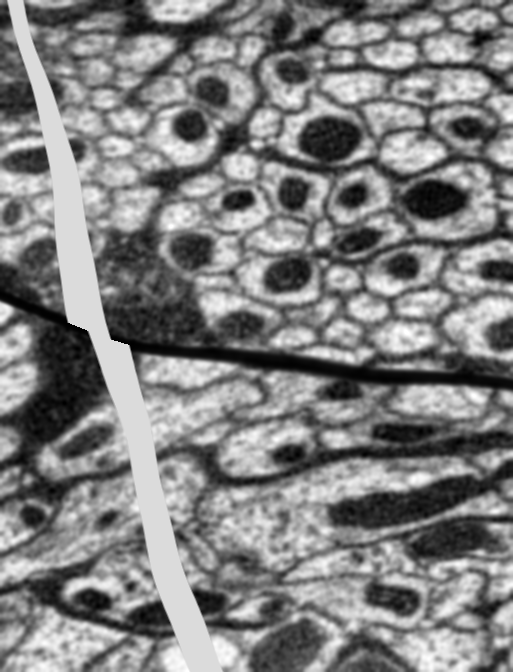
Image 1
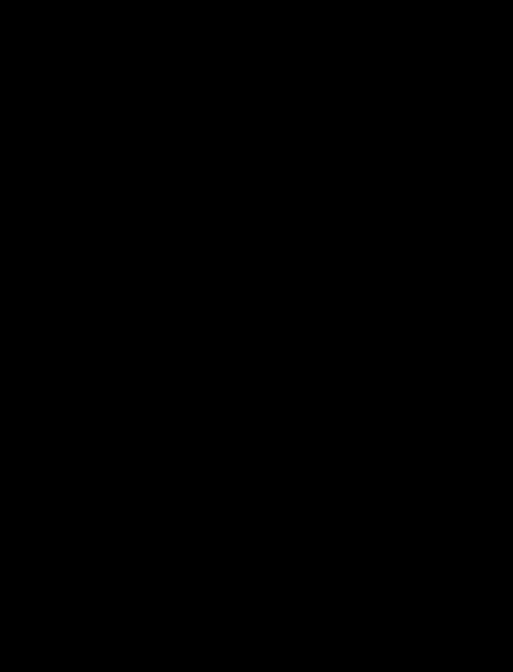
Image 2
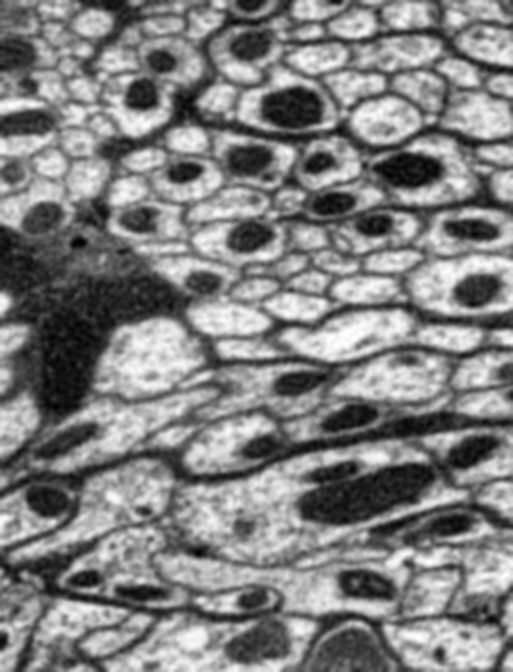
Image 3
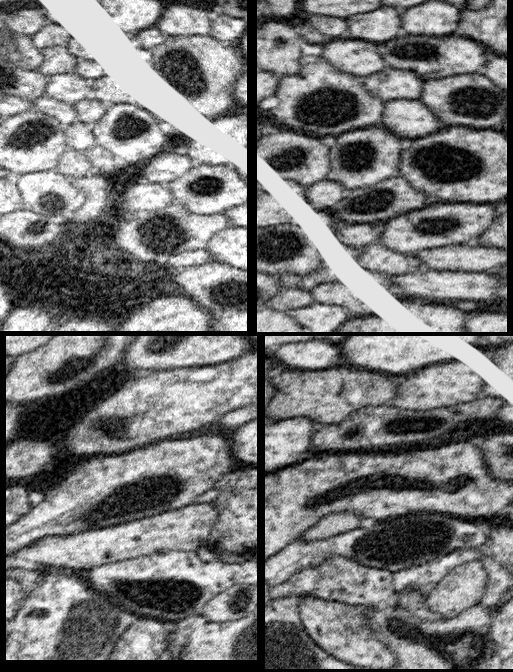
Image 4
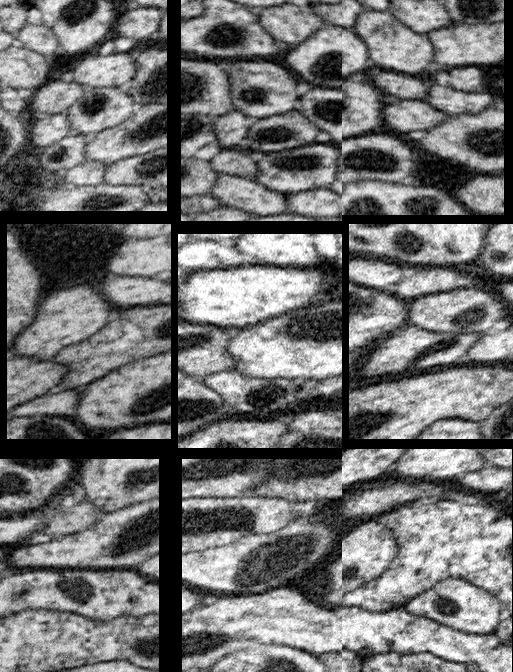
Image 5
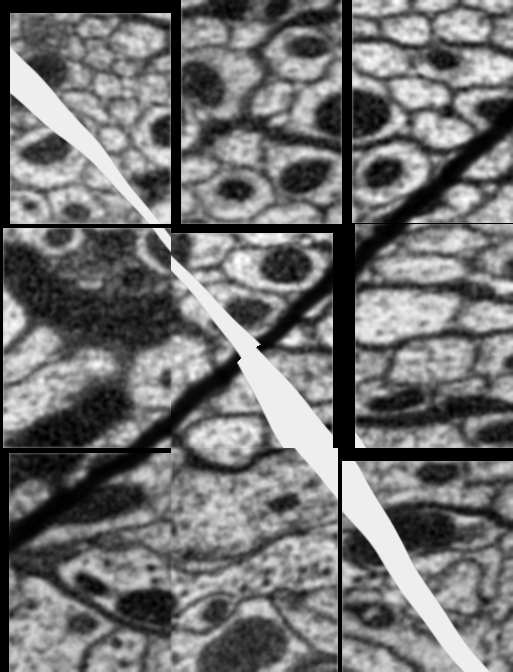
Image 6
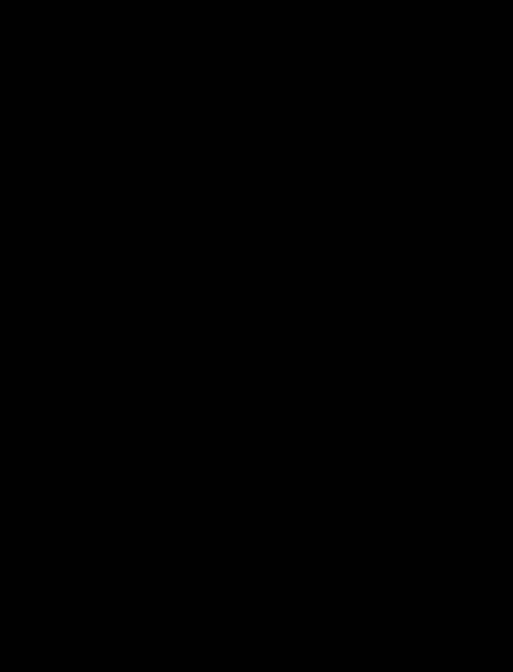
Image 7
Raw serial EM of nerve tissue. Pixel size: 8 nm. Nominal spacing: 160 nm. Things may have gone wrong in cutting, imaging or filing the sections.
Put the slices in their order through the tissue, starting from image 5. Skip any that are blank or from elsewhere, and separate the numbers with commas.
5, 3, 1, 6, 4

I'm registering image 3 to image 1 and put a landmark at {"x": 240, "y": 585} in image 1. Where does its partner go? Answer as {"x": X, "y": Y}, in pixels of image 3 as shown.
{"x": 217, "y": 578}

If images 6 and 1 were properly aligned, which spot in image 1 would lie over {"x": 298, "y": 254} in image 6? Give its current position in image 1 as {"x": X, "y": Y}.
{"x": 312, "y": 265}

